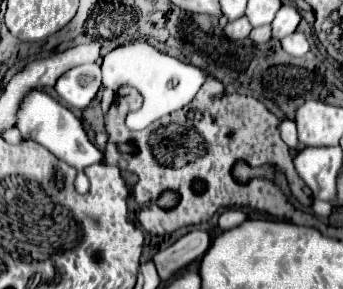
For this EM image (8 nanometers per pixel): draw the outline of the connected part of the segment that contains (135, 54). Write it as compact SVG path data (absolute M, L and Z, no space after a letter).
M148 42L118 46L104 56L104 64L102 64L102 84L106 84L110 90L116 90L128 84L142 94L142 107L137 112L128 113L125 120L128 128L133 131L141 130L150 122L186 106L194 98L194 94L202 88L204 82L206 82L204 70L192 64L184 64L168 54L162 54Z

